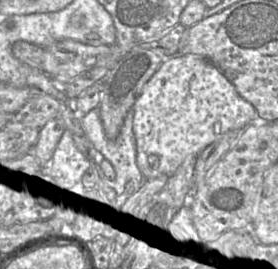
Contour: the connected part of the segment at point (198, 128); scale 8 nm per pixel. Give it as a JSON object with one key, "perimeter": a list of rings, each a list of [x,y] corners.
{"perimeter":[[[177,54],[165,59],[144,86],[132,110],[148,178],[172,176],[187,158],[197,157],[225,133],[259,121],[256,108],[239,95],[221,70],[196,54]]]}

